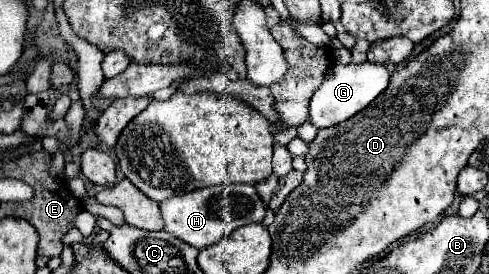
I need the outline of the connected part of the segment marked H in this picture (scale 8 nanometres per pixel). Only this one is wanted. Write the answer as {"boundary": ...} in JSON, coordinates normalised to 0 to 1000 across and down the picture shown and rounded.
{"boundary":[[[509,668],[415,682],[391,704],[350,719],[346,734],[329,741],[337,843],[354,850],[370,880],[403,909],[419,909],[448,887],[460,858],[468,858],[485,828],[497,828],[509,814],[534,814],[542,792],[542,770],[546,770],[546,748],[534,734],[521,682]]]}

